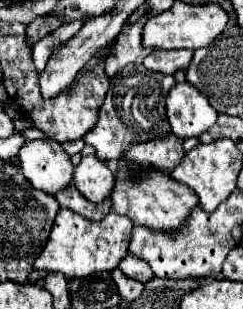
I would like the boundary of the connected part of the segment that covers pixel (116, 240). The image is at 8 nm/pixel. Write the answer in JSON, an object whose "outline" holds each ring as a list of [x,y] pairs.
{"outline":[[[61,208],[59,216],[55,218],[47,244],[39,254],[39,258],[35,260],[35,270],[59,272],[67,280],[87,278],[99,272],[111,272],[127,256],[131,230],[133,230],[131,220],[115,212],[107,214],[107,220],[103,220],[103,224],[91,224],[89,220],[83,220],[83,216]]]}

